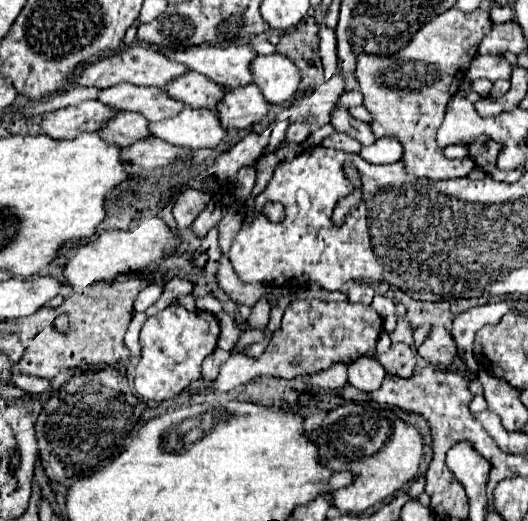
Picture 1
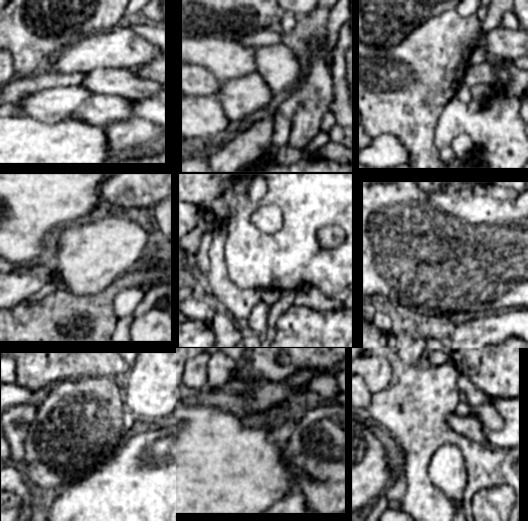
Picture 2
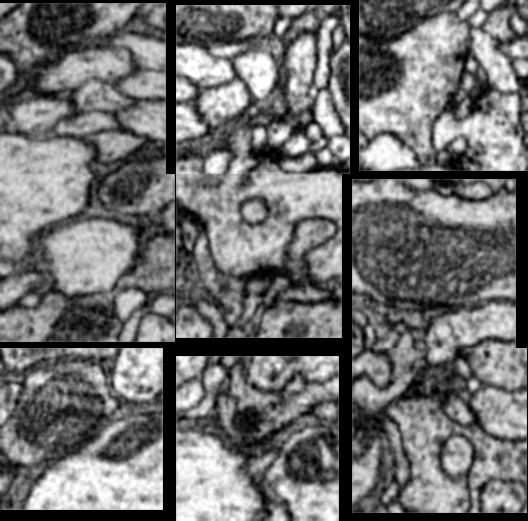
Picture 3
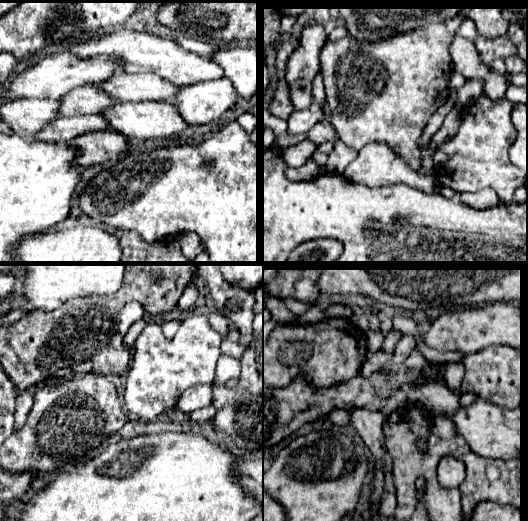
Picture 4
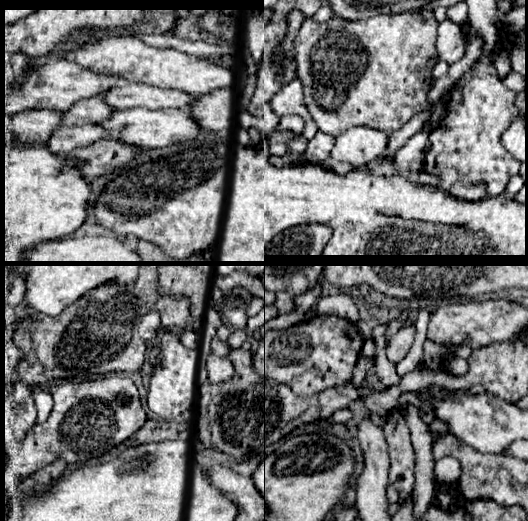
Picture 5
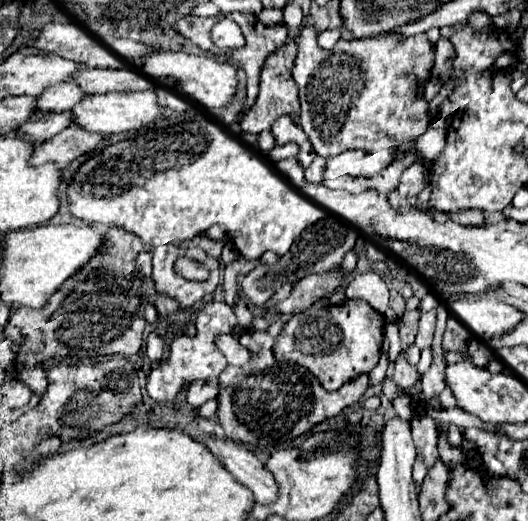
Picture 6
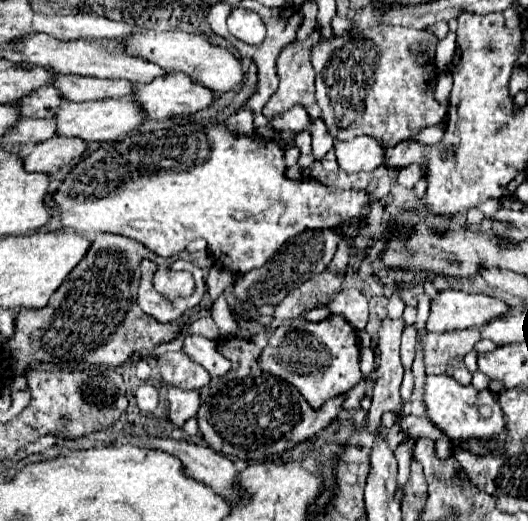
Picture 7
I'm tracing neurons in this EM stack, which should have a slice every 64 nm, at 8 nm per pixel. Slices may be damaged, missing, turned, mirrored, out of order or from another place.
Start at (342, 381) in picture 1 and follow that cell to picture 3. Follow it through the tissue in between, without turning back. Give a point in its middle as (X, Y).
(326, 410)

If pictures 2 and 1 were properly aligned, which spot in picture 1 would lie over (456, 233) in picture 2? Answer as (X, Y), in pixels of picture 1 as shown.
(454, 217)

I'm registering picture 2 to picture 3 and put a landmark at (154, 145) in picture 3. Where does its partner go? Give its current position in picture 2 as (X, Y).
(153, 132)

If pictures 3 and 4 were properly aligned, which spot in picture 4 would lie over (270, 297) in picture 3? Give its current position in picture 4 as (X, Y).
(273, 316)

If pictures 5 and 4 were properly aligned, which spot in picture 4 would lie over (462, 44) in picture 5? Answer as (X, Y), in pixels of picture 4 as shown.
(469, 59)

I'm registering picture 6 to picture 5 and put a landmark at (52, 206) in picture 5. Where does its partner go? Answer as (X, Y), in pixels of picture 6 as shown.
(36, 192)

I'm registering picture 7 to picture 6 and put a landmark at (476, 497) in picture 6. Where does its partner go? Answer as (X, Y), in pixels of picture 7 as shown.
(458, 512)

